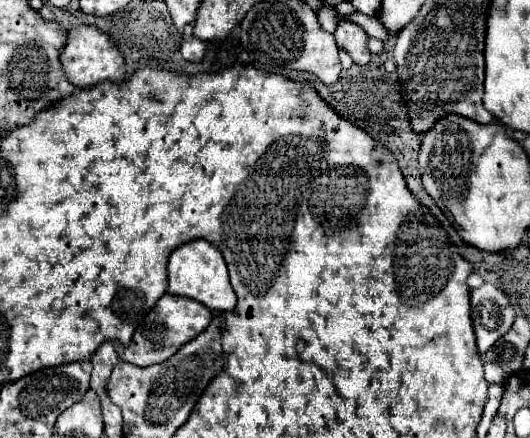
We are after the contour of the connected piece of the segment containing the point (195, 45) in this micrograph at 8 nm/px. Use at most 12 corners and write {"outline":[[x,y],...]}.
{"outline":[[187,25],[181,55],[187,61],[201,61],[207,43],[193,35]]}

